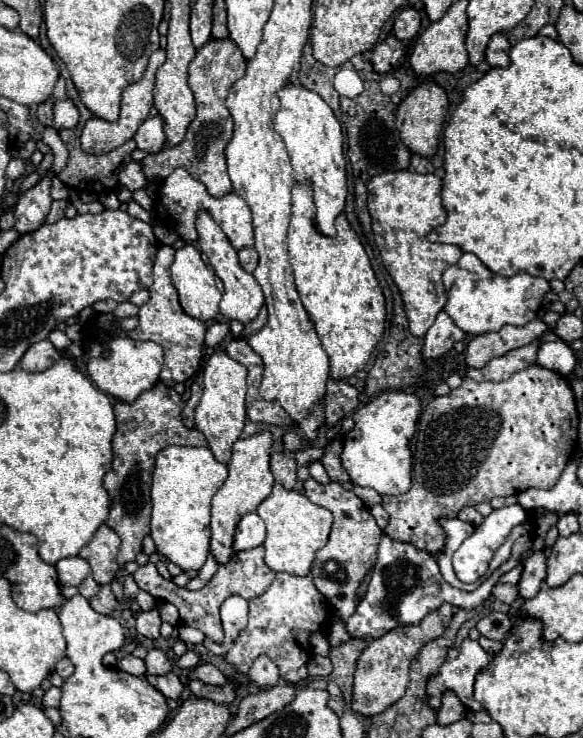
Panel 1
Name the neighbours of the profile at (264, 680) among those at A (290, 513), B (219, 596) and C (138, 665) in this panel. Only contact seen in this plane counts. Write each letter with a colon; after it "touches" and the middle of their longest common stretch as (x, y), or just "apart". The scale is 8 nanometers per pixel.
A: apart
B: apart
C: apart

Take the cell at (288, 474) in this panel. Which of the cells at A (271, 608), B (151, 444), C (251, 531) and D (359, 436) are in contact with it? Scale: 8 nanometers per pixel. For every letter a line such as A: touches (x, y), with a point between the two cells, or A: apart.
A: apart
B: apart
C: apart
D: apart

